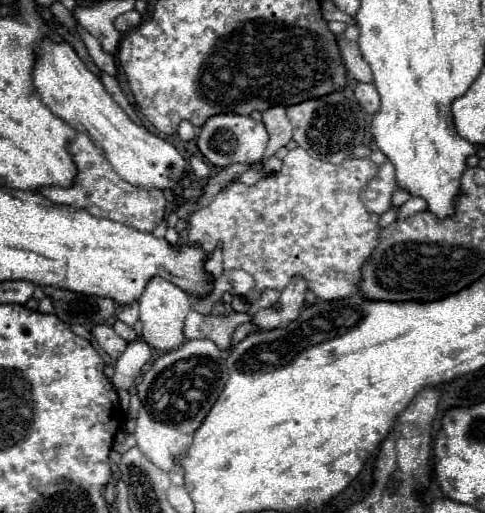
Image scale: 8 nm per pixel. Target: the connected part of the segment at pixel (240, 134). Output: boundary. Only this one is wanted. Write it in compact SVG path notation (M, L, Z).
M217 114L217 116L211 116L205 122L205 126L201 128L199 138L197 138L197 146L199 146L201 154L213 166L225 168L225 166L235 164L235 162L245 162L245 164L261 162L267 140L269 140L269 136L267 136L263 122L255 122L253 118L239 116L239 114Z

